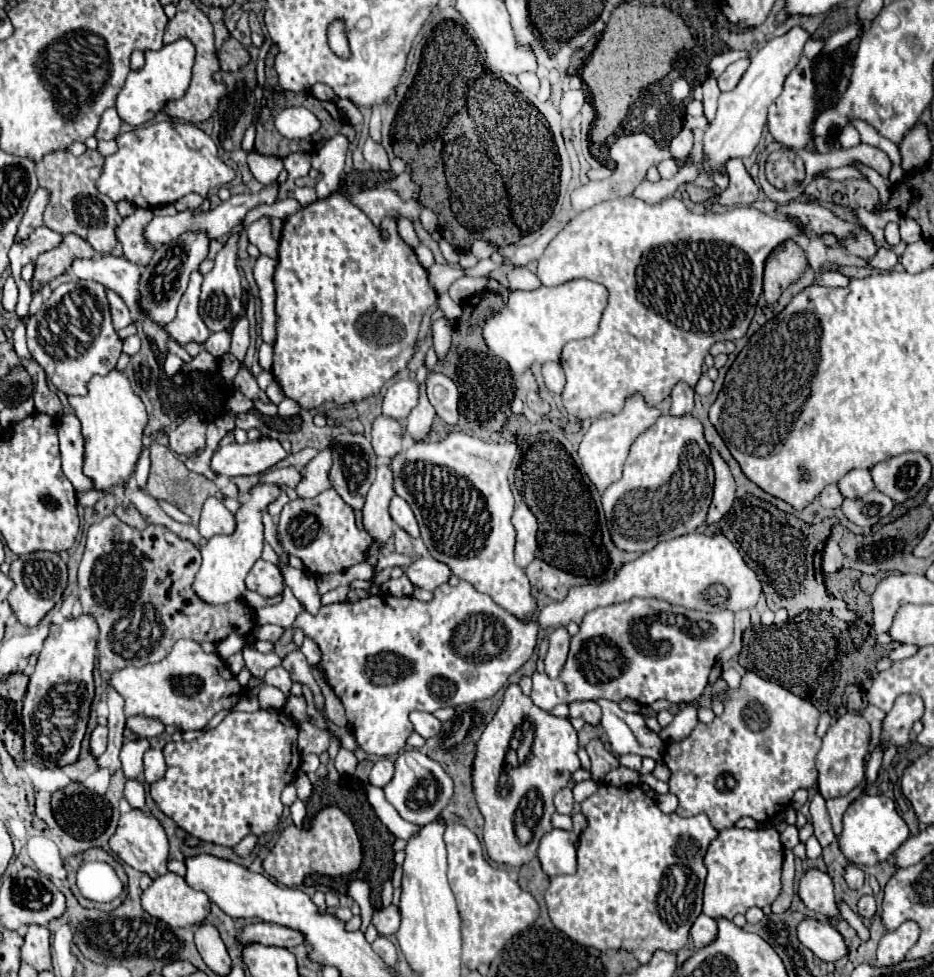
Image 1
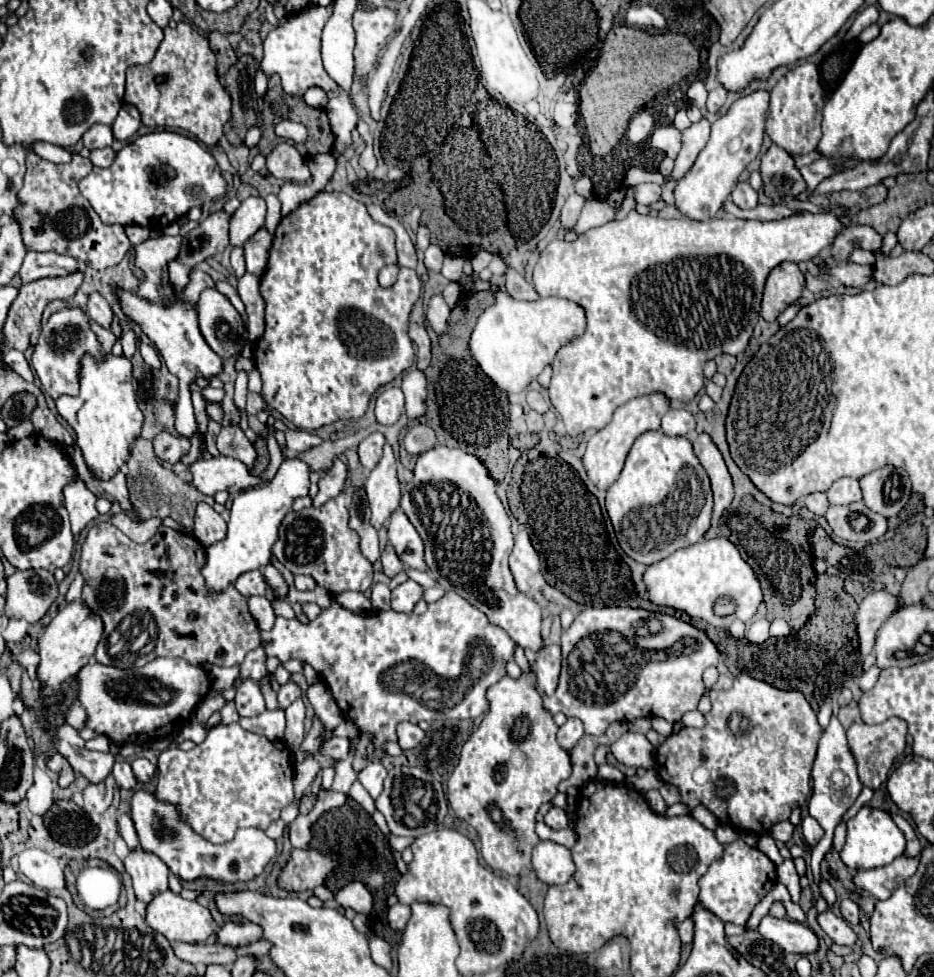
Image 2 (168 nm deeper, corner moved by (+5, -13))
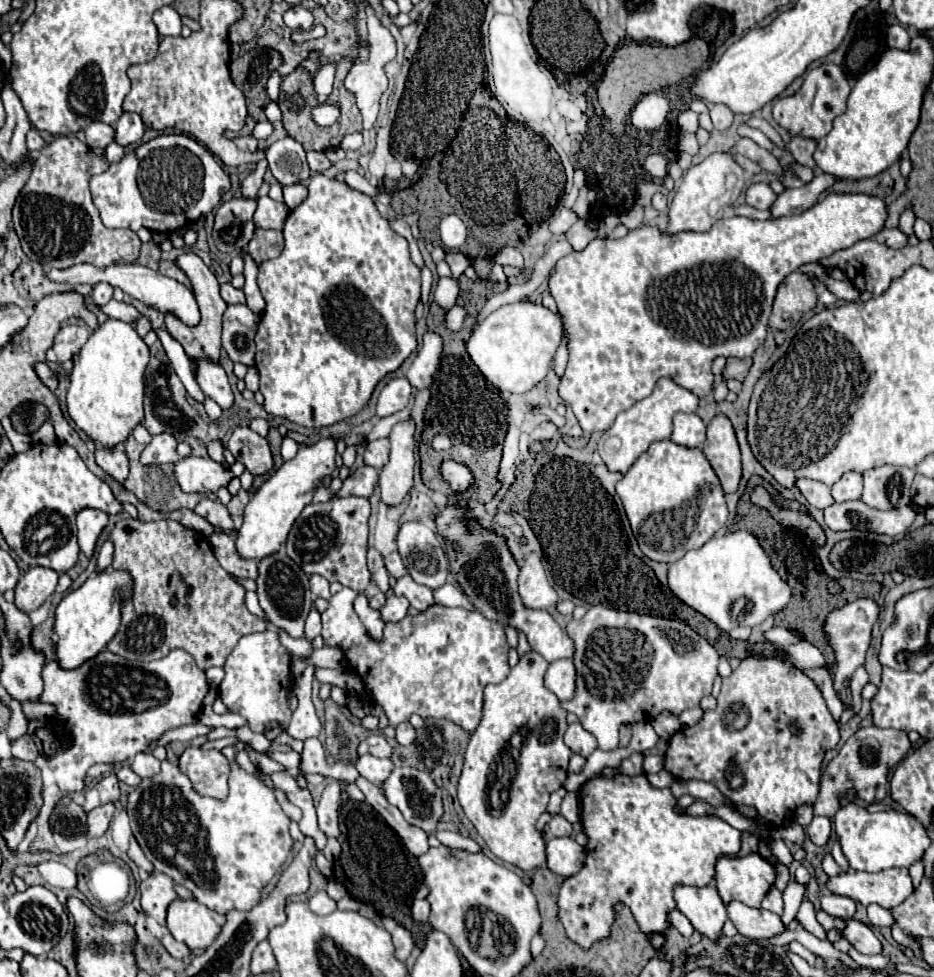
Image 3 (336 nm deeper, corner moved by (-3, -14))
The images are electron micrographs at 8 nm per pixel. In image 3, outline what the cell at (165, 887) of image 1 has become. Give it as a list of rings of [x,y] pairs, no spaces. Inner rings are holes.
[[[175,900],[171,906],[169,906],[169,912],[167,912],[167,928],[169,932],[173,934],[173,938],[177,942],[183,942],[189,946],[189,950],[205,950],[207,946],[211,946],[211,942],[219,936],[221,928],[225,924],[225,916],[205,908],[203,904],[197,904],[195,900]]]

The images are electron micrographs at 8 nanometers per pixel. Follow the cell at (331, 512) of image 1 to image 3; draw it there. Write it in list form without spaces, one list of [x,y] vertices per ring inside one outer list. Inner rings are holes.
[[[359,496],[333,498],[323,504],[307,504],[287,538],[289,558],[299,564],[305,574],[321,574],[329,582],[337,580],[353,590],[365,590],[371,582],[371,572],[365,558],[369,514],[369,500]]]

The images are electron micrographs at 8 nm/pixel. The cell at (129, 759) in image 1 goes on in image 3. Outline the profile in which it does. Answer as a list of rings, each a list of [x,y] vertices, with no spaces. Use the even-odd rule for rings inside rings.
[[[125,764],[125,766],[121,766],[121,768],[117,768],[117,778],[121,780],[121,782],[125,782],[127,786],[137,786],[139,782],[141,782],[141,778]]]

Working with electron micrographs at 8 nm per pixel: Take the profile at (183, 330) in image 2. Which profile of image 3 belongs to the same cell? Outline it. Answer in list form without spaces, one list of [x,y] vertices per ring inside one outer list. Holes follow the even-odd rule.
[[[205,360],[205,364],[201,364],[201,368],[197,368],[195,378],[201,386],[201,390],[205,392],[205,396],[209,396],[211,400],[215,400],[223,410],[233,408],[233,390],[229,386],[227,374],[221,368],[221,364],[209,364],[209,360]]]

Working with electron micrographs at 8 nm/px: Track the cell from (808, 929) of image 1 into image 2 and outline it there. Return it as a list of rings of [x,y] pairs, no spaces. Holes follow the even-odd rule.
[[[765,915],[757,931],[765,935],[765,939],[771,939],[783,947],[787,953],[813,955],[819,951],[819,937],[807,925],[791,919],[775,919],[771,915]]]

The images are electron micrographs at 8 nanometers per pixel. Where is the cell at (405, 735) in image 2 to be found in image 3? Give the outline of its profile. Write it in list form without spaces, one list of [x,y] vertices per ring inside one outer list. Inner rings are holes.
[[[409,722],[397,724],[397,728],[395,728],[395,740],[397,740],[399,744],[403,744],[403,746],[411,744],[411,742],[415,740],[415,728],[413,728]]]

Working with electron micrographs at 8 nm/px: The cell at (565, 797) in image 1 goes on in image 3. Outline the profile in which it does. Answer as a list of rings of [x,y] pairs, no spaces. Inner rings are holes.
[[[555,816],[549,822],[549,832],[551,836],[571,836],[571,824],[563,816]]]

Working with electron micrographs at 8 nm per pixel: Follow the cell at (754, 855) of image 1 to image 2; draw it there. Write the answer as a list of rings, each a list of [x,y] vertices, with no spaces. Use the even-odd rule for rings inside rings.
[[[733,841],[725,845],[723,857],[715,859],[709,865],[709,871],[699,879],[699,905],[717,915],[723,923],[745,925],[753,907],[765,897],[765,893],[777,883],[777,871],[773,861],[755,847],[749,847],[745,841]]]

